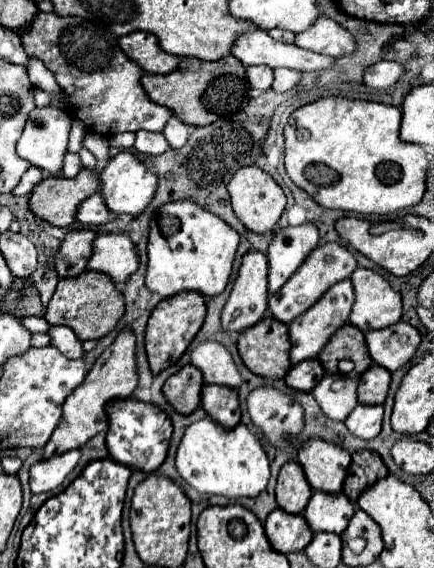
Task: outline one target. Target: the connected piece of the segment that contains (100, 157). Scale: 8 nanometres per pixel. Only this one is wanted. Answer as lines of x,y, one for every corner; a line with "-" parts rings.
87,133
83,139
83,147
87,147
97,161
107,161
109,159
109,141
103,139
101,135

